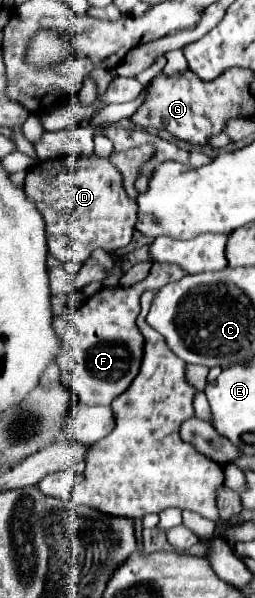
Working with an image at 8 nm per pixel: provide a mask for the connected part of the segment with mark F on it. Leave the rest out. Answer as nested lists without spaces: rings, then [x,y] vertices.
[[[153,265],[145,281],[129,289],[101,289],[81,307],[69,309],[65,315],[53,319],[53,327],[63,341],[63,349],[55,359],[61,367],[61,383],[75,391],[77,405],[109,405],[127,389],[139,373],[143,357],[143,335],[135,325],[139,315],[139,297],[143,291],[158,291],[181,277],[185,277],[185,271],[177,265]]]

